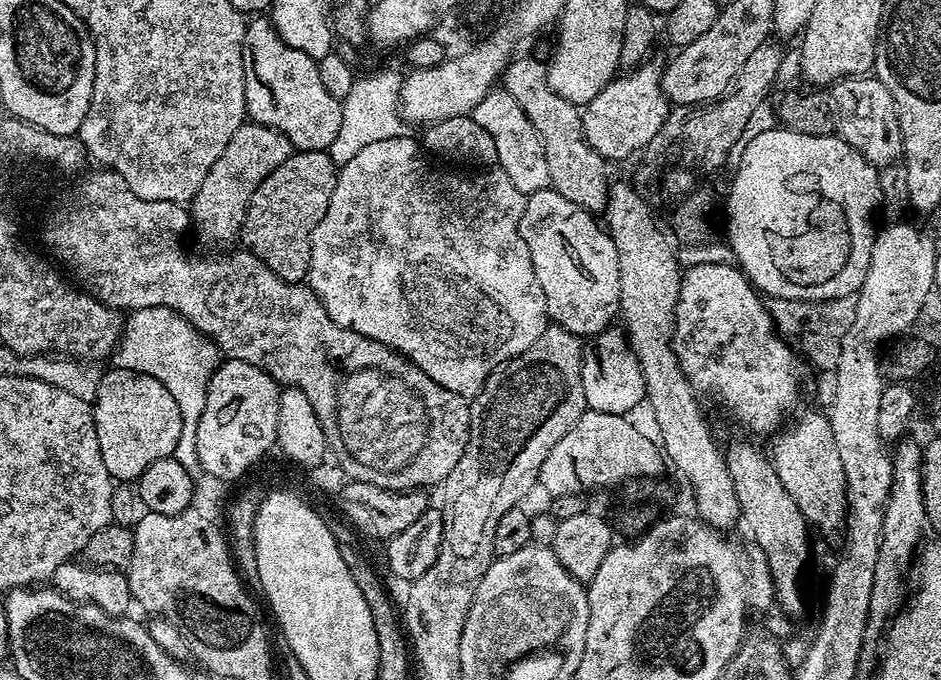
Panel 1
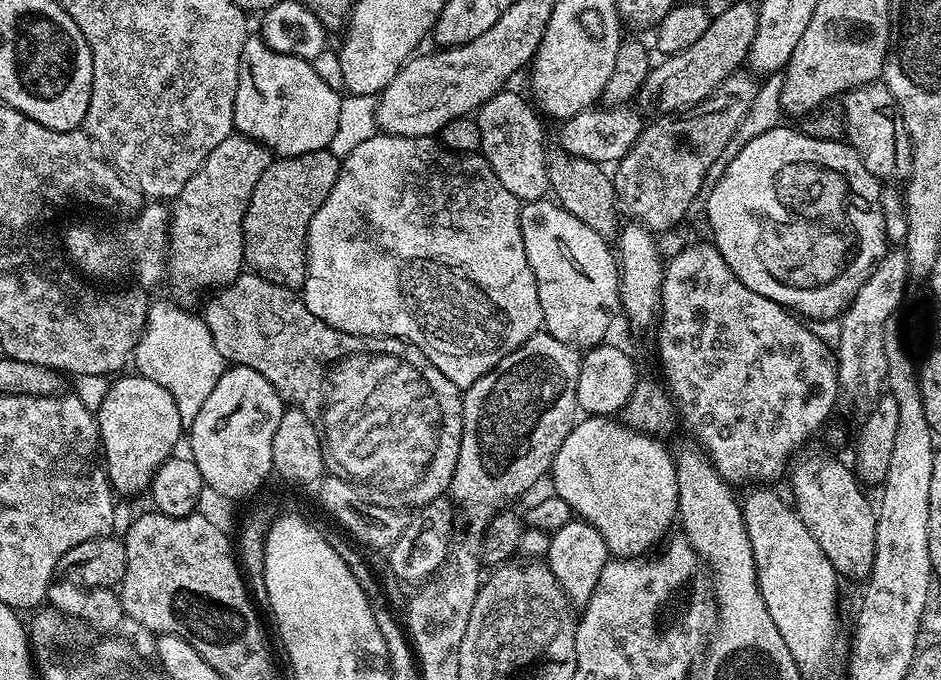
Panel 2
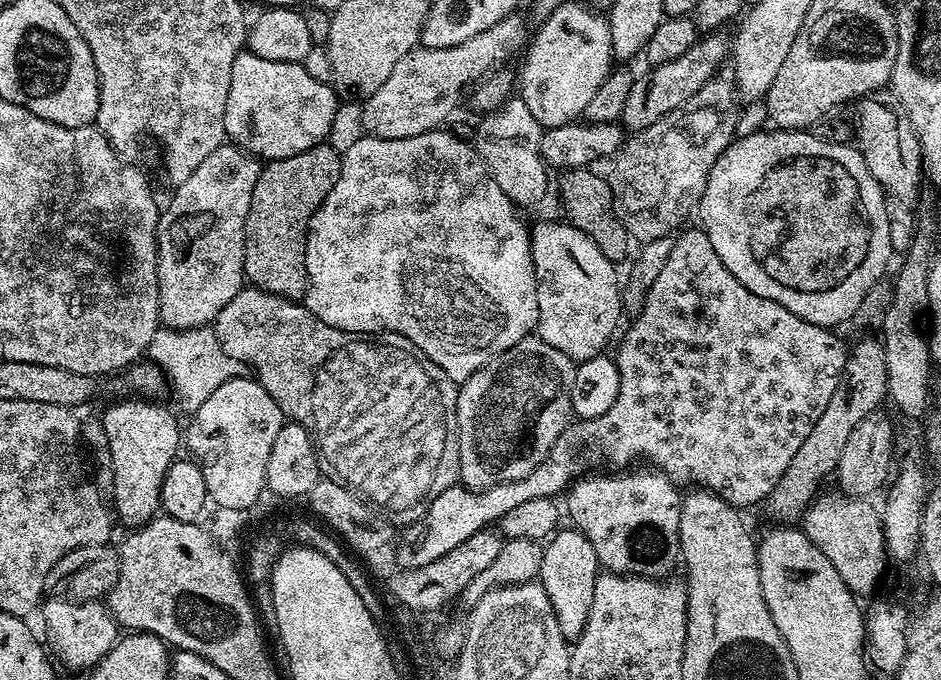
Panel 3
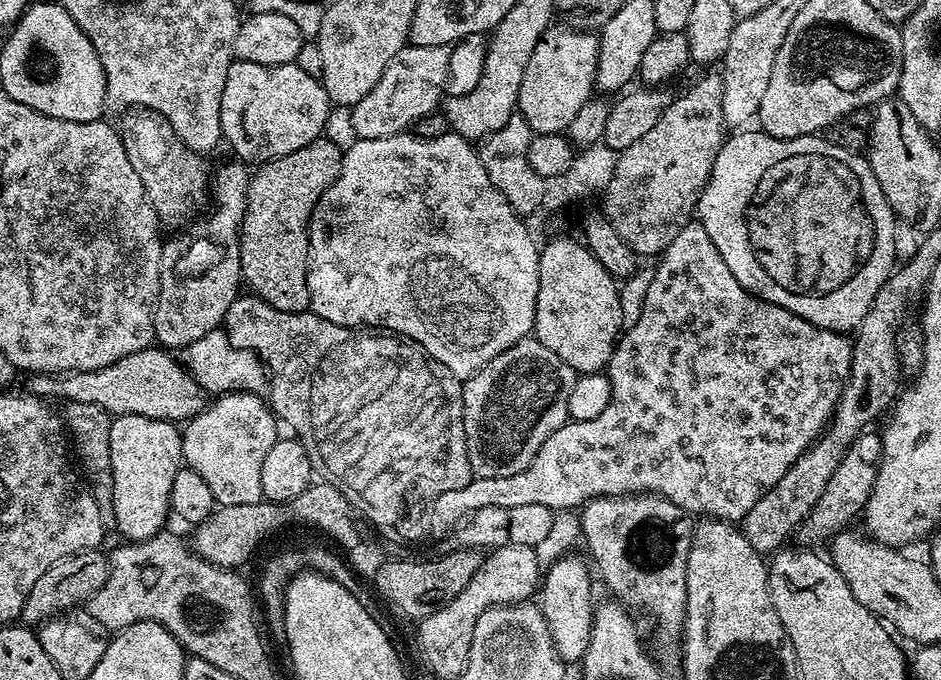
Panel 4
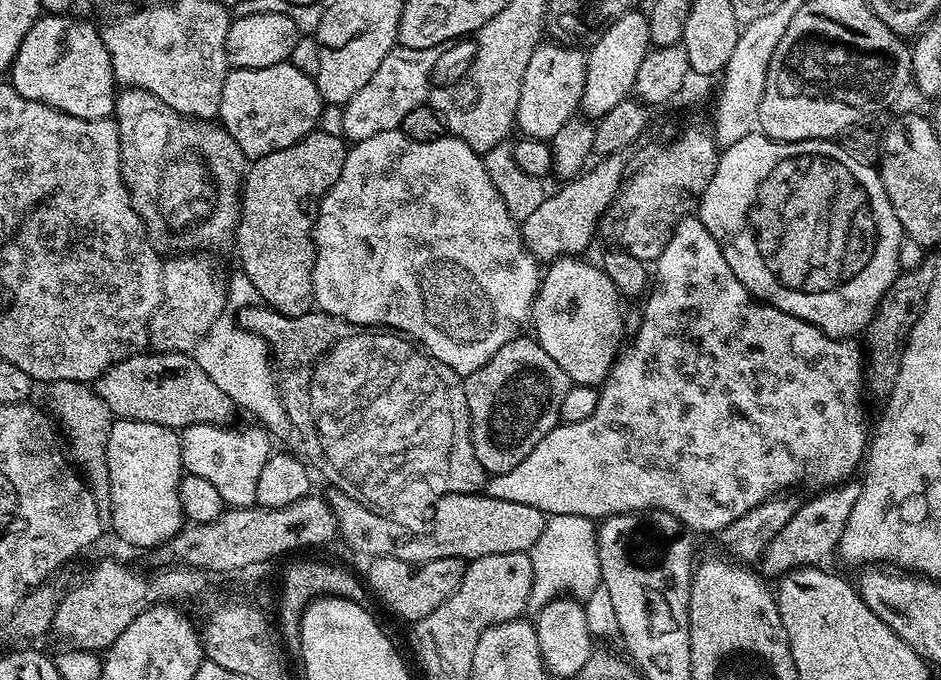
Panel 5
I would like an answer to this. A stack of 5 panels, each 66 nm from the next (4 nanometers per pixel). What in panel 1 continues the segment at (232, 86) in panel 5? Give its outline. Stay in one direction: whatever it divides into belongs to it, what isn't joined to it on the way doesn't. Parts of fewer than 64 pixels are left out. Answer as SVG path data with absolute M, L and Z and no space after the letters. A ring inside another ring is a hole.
M252 18L247 21L244 30L244 77L246 78L246 116L253 124L270 126L278 130L292 143L298 152L323 152L338 138L338 126L342 126L341 101L334 98L322 86L322 77L318 75L316 61L302 50L294 50L282 42L276 33L271 19Z

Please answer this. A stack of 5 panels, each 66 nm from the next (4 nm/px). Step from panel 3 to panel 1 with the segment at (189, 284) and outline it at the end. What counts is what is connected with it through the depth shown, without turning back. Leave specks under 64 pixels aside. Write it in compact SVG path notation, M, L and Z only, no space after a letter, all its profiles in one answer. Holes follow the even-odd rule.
M246 122L238 130L234 130L234 138L226 145L226 150L218 154L218 160L202 178L196 193L190 201L190 224L208 244L216 244L219 240L239 237L240 227L244 225L246 210L250 198L254 198L254 190L267 176L286 158L292 156L292 143L278 130L270 126Z

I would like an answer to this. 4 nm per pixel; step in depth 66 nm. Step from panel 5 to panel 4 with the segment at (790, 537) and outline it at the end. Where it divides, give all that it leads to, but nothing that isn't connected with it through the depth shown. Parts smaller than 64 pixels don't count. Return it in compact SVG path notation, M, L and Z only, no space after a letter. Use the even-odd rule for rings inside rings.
M872 430L861 432L860 436L854 438L854 442L848 445L846 454L838 462L838 470L834 470L830 482L826 482L826 490L822 490L822 498L799 526L798 536L805 540L803 541L805 545L816 546L819 540L827 541L837 532L851 525L848 523L855 516L857 519L863 513L866 502L870 498L870 490L874 490L883 445L883 439L877 433L875 436Z

